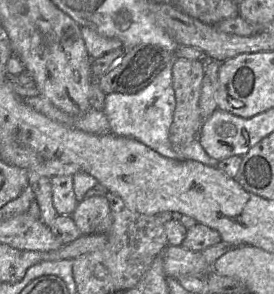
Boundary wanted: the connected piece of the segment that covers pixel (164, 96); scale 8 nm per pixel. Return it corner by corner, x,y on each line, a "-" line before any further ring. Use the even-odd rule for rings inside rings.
171,61
147,87
137,93
113,92
106,95
103,113
109,121
111,132
118,136
136,139
167,158
193,160
206,166
217,166
218,162
207,155
197,138
180,151
175,151
170,143
169,129
176,106
172,82
173,64

